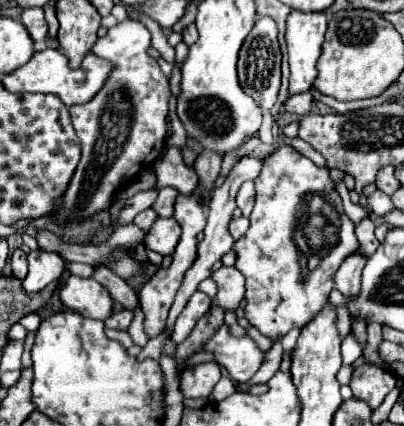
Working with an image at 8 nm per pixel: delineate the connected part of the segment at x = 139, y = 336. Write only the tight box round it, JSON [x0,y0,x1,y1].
[129,309,147,347]

